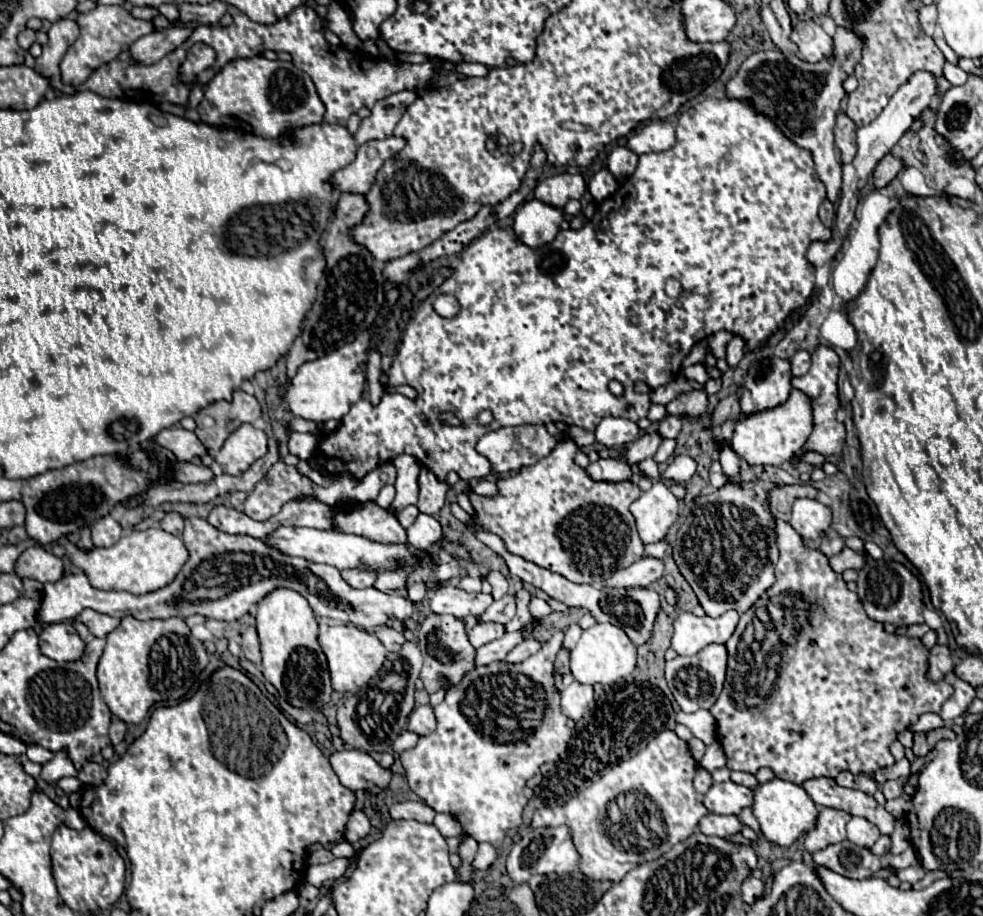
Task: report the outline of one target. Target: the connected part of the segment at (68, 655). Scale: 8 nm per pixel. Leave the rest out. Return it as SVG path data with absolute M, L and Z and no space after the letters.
M69 622L47 624L39 634L39 646L45 656L57 662L79 660L85 650L85 642L79 638L73 624Z

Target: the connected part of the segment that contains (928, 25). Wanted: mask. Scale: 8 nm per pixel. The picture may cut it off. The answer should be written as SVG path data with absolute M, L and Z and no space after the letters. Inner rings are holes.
M923 6L919 10L919 24L927 36L933 36L933 32L935 32L935 18L937 18L935 6Z

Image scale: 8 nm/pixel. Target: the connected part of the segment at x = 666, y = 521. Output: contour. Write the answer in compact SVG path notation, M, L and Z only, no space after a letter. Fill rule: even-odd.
M659 480L651 490L643 492L631 506L631 514L635 516L635 526L643 544L659 542L665 538L671 524L677 520L679 500L671 494L671 490Z

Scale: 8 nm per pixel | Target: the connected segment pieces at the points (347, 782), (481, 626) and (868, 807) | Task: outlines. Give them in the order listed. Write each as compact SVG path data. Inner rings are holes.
M343 750L331 754L331 766L341 784L349 790L369 790L371 786L387 788L393 772L375 762L367 752Z
M479 622L471 632L469 632L469 640L475 648L497 640L505 634L505 626L499 626L499 622Z
M829 778L807 780L803 788L819 806L829 806L829 808L845 810L853 816L863 816L869 822L873 822L881 830L881 834L893 832L893 826L895 826L893 816L881 804L877 804L873 796L865 792L841 788L835 780L829 780Z

